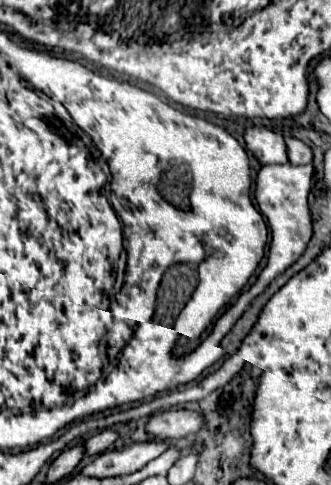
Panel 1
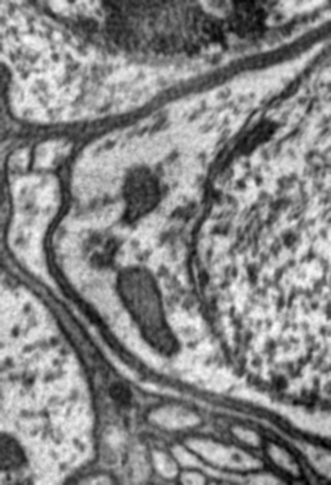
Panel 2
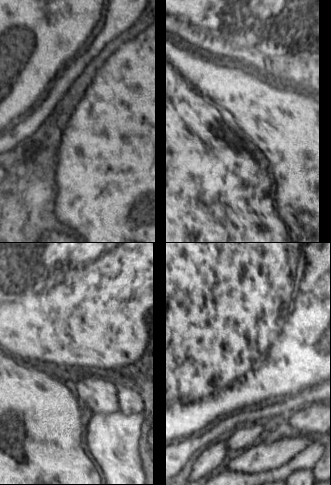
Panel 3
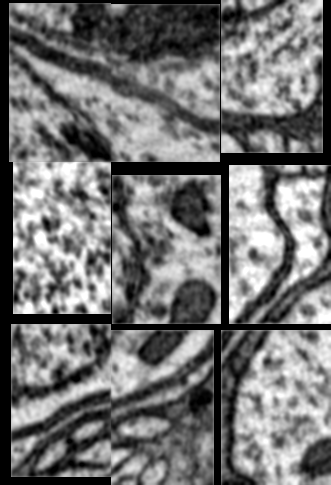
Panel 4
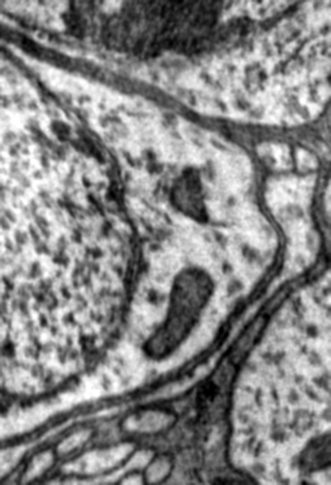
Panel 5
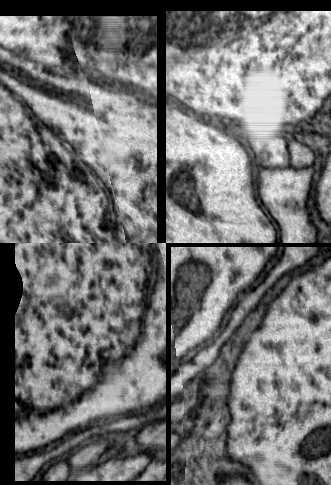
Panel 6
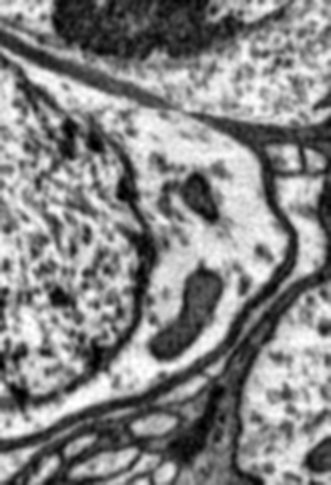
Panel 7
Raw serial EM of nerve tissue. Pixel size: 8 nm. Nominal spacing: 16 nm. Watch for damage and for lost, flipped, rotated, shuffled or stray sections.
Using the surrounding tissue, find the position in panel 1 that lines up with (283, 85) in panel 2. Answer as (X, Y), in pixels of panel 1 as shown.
(33, 78)

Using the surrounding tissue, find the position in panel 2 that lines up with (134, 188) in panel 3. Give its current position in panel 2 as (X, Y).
(19, 431)

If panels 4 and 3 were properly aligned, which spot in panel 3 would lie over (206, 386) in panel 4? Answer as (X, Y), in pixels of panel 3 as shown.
(36, 137)

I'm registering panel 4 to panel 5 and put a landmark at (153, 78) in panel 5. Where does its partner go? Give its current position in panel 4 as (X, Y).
(152, 81)

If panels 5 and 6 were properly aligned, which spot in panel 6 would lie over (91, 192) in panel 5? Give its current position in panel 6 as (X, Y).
(85, 223)

